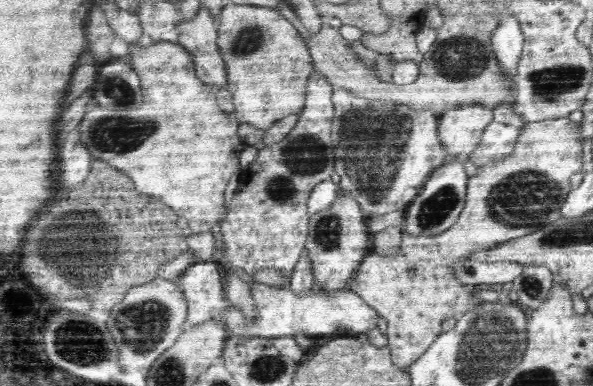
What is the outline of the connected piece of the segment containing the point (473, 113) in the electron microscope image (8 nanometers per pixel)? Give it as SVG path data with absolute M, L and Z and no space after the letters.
M463 104L455 106L453 109L443 112L439 116L439 127L437 137L441 144L445 146L445 150L451 154L469 155L481 141L483 129L493 121L493 111L487 109L485 105L479 104Z

